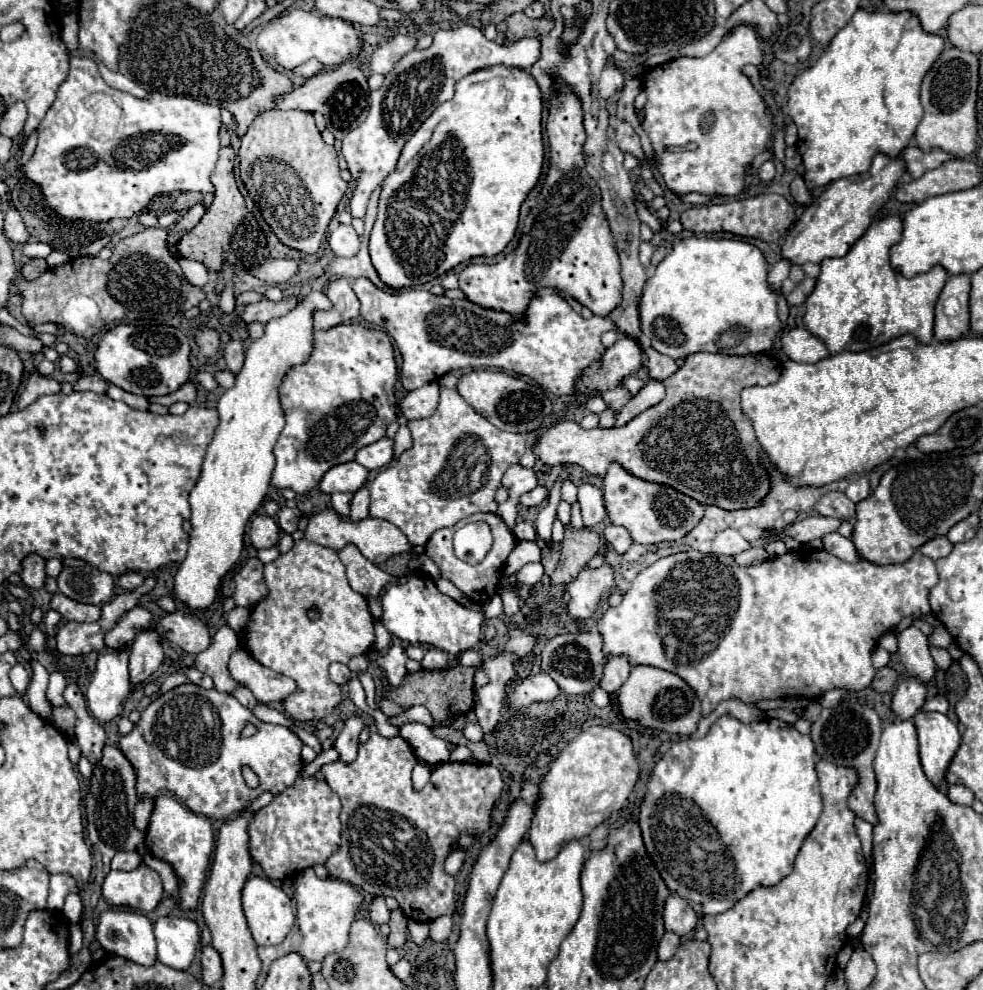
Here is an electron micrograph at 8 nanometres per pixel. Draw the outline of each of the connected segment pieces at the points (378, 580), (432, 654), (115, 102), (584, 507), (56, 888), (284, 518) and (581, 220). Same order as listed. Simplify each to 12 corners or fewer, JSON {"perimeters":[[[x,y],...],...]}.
{"perimeters":[[[355,547],[339,555],[351,589],[379,597],[391,575],[363,559]],[[429,649],[421,661],[423,669],[447,667],[447,653]],[[89,57],[23,175],[67,221],[213,193],[219,107],[109,87]],[[585,483],[579,487],[583,525],[603,521],[603,493]],[[53,875],[47,909],[61,911],[63,899],[75,881],[69,875]],[[283,507],[277,513],[279,527],[293,533],[299,527],[301,511]],[[555,85],[549,171],[521,243],[467,265],[483,309],[537,291],[593,315],[623,283],[599,187],[585,171],[581,103]]]}

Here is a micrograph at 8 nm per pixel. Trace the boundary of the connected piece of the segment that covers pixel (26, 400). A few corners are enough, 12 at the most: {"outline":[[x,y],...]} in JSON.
{"outline":[[35,373],[29,377],[19,409],[27,409],[43,395],[59,393],[55,379]]}

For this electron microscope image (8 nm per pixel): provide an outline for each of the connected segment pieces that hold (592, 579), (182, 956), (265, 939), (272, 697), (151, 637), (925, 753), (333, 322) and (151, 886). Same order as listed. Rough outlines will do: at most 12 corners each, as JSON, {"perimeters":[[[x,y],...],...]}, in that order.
{"perimeters":[[[609,565],[584,567],[568,585],[569,615],[591,617],[615,587]],[[189,917],[153,925],[157,959],[187,971],[199,945]],[[249,877],[243,911],[257,945],[281,943],[295,923],[289,895]],[[237,649],[229,673],[259,703],[285,701],[297,691],[291,677]],[[155,631],[135,637],[129,679],[141,687],[163,663]],[[943,713],[913,717],[919,759],[939,785],[959,749],[957,725]],[[331,279],[333,309],[315,313],[315,329],[351,323],[359,315],[347,279]],[[141,865],[111,871],[103,899],[149,913],[163,895],[161,879]]]}

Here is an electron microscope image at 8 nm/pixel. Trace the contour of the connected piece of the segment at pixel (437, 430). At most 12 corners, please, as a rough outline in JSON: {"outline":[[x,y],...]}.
{"outline":[[439,385],[413,447],[371,483],[369,515],[425,547],[497,511],[527,449]]}

